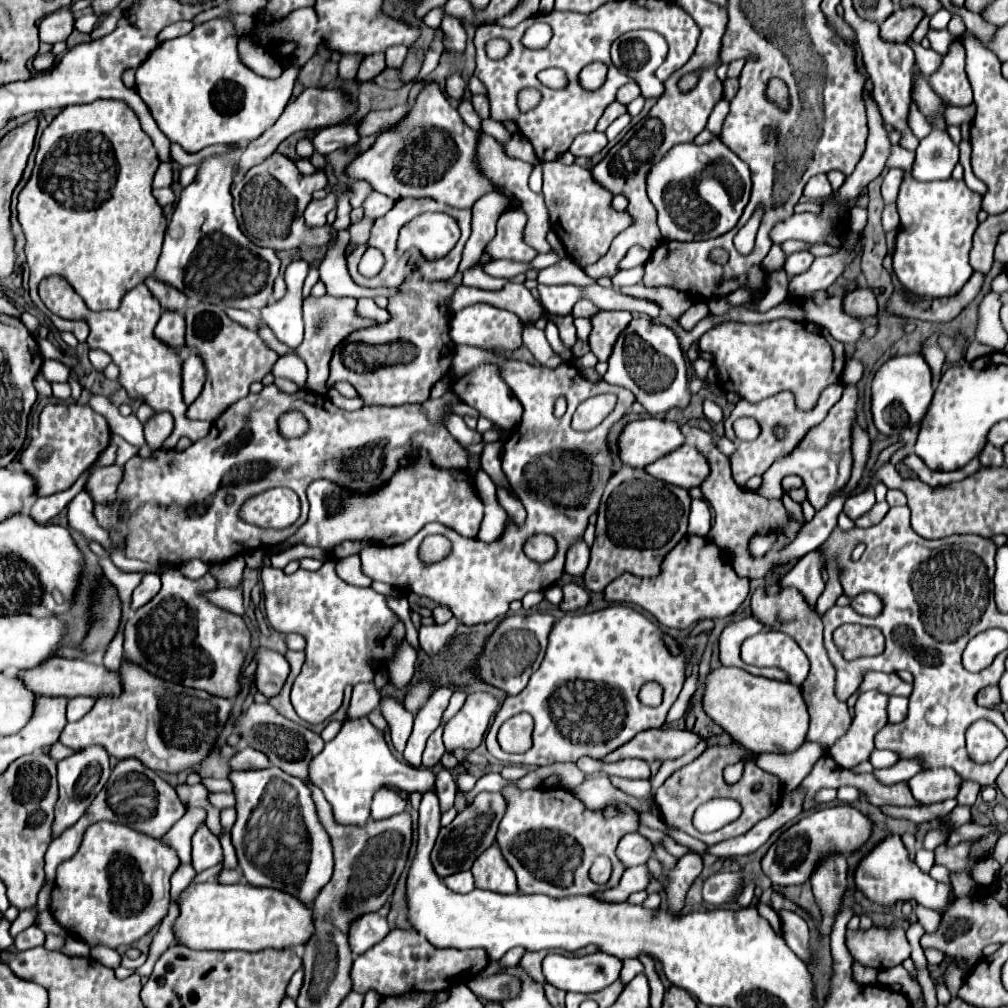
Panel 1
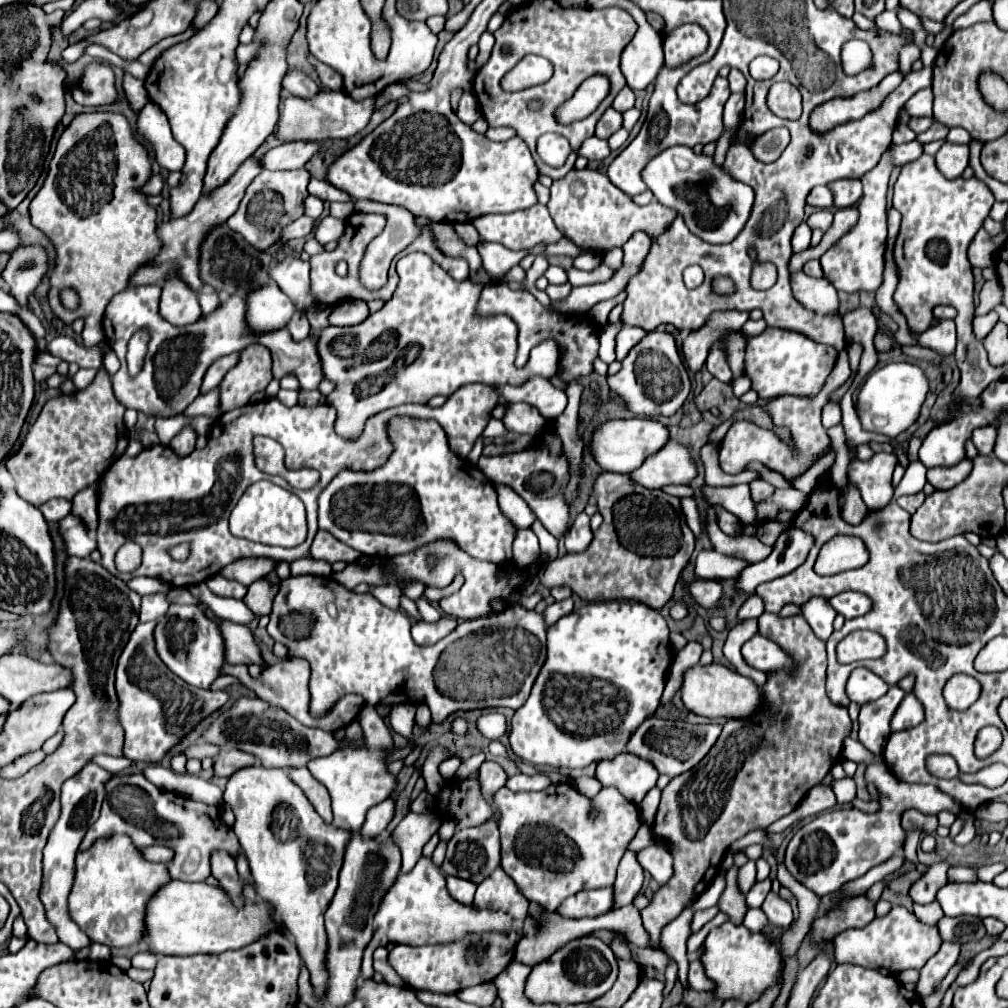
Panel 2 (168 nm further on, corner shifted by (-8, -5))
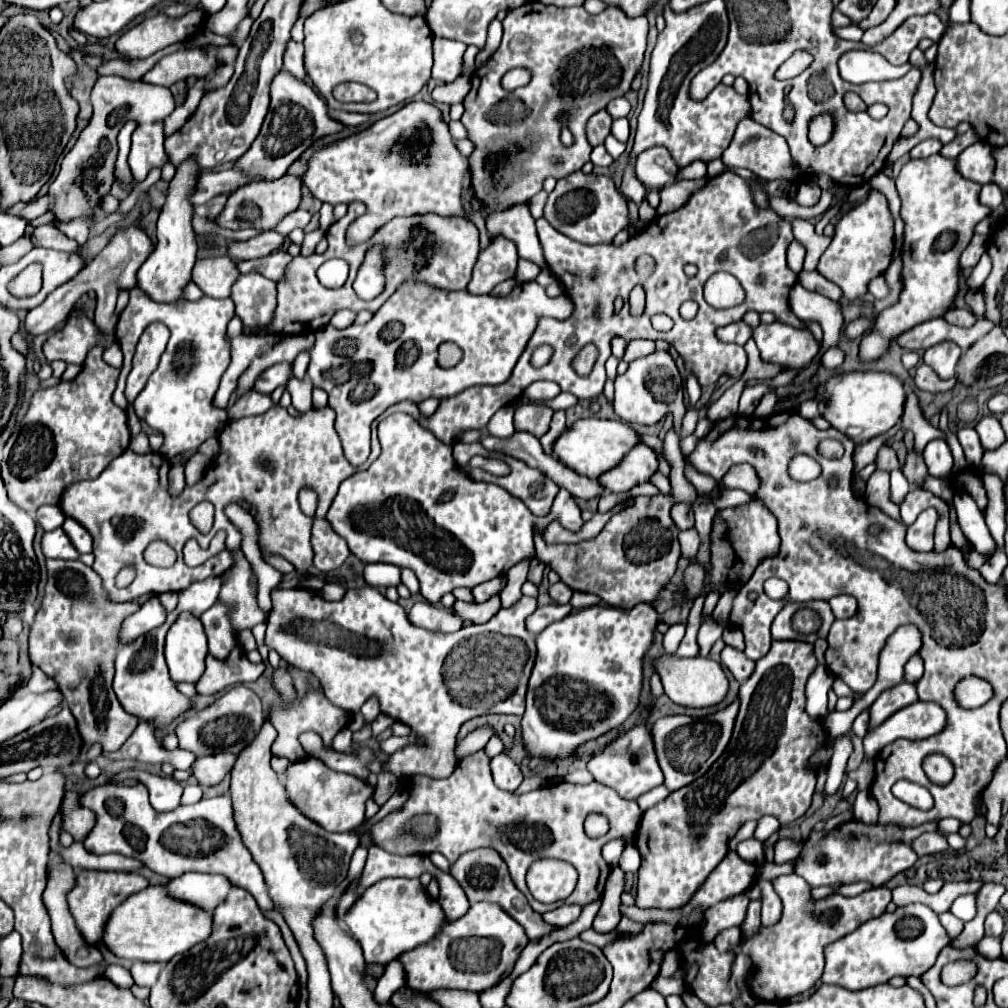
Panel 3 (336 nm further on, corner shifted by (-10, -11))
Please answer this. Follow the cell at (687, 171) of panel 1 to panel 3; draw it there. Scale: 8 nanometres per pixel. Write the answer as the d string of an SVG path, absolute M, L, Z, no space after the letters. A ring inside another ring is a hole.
M664 147L646 149L636 159L636 177L648 191L660 191L666 185L672 185L676 181L676 173L678 165Z

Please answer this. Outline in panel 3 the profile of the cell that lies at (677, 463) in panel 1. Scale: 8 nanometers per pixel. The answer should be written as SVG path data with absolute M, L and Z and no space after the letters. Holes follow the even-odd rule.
M638 445L630 449L630 455L614 467L614 471L606 471L606 475L600 475L598 481L602 481L602 487L614 493L628 491L638 483L644 483L650 479L650 475L658 469L658 461L654 457L654 451L646 445Z

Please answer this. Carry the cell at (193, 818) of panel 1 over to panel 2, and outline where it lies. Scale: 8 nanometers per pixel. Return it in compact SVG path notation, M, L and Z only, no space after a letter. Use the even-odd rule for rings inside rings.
M154 845L154 847L146 847L146 849L144 849L144 857L146 857L148 861L168 863L168 861L172 861L174 853L172 853L172 849L168 849L168 847L164 847L164 845Z

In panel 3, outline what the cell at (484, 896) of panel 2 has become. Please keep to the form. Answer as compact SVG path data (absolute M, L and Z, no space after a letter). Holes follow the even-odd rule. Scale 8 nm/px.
M474 903L464 917L446 923L446 927L442 927L442 935L438 935L434 943L426 943L426 947L416 947L414 951L400 955L400 961L406 969L408 987L418 991L466 989L482 993L512 973L514 963L526 943L528 937L522 925L506 915L502 907L496 903ZM470 937L486 937L492 941L466 941Z

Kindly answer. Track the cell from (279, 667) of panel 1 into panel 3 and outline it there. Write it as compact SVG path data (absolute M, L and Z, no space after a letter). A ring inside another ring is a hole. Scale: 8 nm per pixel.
M216 601L206 613L200 615L200 621L208 637L208 651L218 659L226 659L230 649L236 645L236 635L232 633L228 619L228 609L220 601Z

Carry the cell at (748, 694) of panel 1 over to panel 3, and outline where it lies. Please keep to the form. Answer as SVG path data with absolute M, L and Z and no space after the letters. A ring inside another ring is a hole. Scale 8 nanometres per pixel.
M662 655L654 659L652 663L654 673L658 673L664 693L678 705L686 707L708 707L714 703L720 703L726 697L728 691L728 679L720 667L720 663L708 659L708 657L676 657L676 655Z

